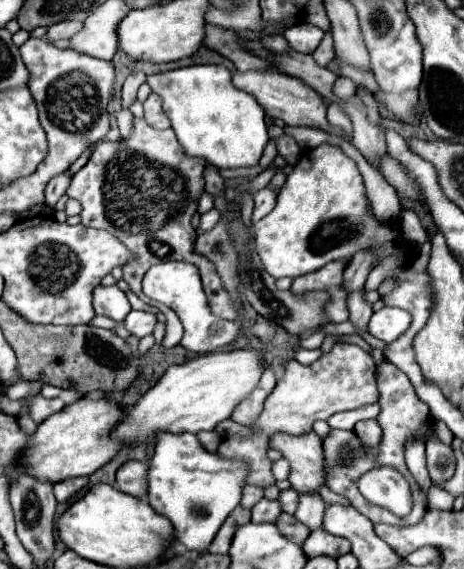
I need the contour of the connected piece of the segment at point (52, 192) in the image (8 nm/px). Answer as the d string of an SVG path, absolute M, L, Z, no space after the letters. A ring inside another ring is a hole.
M64 171L64 173L60 173L60 175L56 175L56 177L50 179L50 183L48 183L48 187L46 187L46 203L48 203L50 207L54 207L56 201L66 193L70 181L72 181L70 171Z

